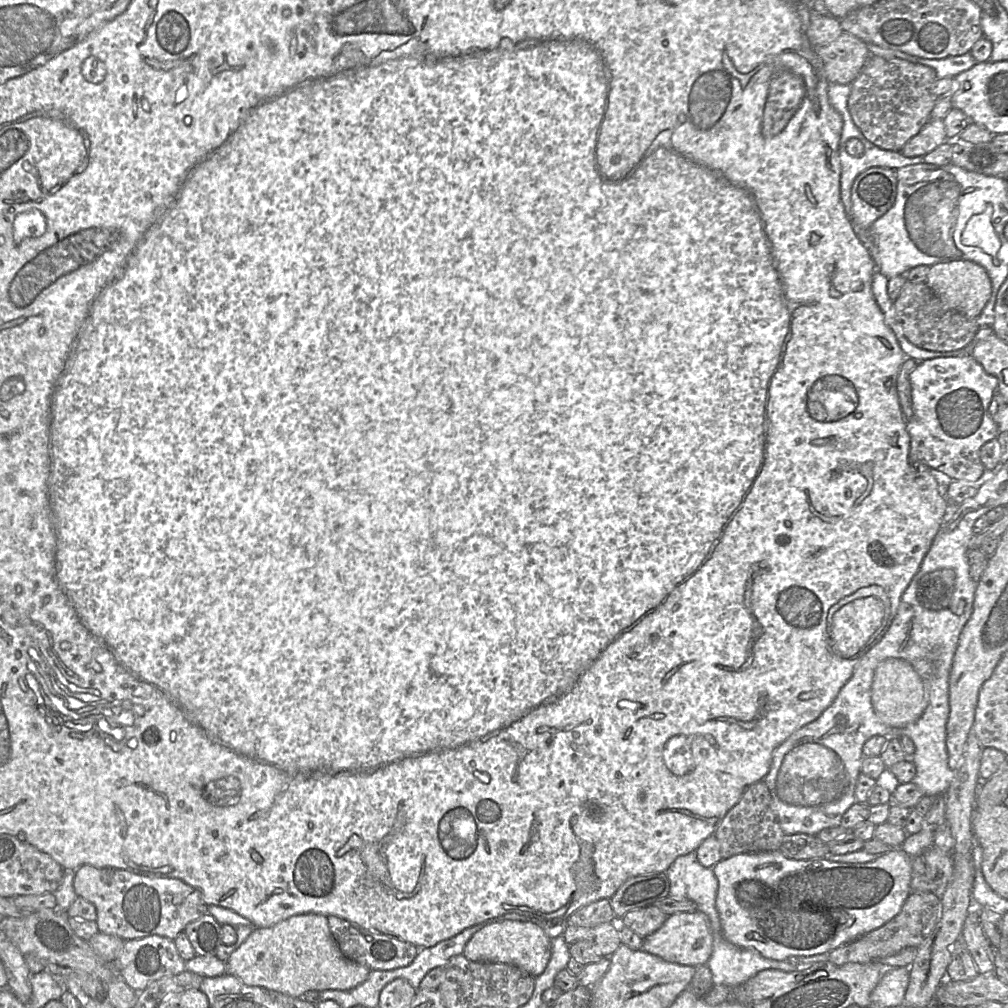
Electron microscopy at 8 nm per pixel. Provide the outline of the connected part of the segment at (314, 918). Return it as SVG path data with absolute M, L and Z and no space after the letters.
M316 913L294 915L266 928L254 927L248 938L230 955L226 968L226 973L238 977L248 986L257 986L297 998L310 990L353 989L363 983L370 973L367 967L348 959L341 952L330 931L327 917Z

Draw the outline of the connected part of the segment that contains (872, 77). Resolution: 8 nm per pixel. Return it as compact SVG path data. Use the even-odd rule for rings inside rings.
M872 55L854 79L848 98L848 110L854 124L864 137L875 146L899 152L902 147L915 136L930 120L931 111L936 104L932 88L937 80L934 69L902 59L885 59Z

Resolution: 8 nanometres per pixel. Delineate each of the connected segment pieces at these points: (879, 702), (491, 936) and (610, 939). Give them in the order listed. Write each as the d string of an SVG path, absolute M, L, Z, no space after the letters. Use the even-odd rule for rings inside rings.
M889 658L879 663L872 683L872 705L879 719L891 728L917 721L929 704L929 693L913 666L906 660Z
M506 920L477 931L467 942L462 954L471 961L513 965L537 977L544 972L550 960L551 939L531 921Z
M619 921L603 923L595 927L566 925L564 939L568 945L586 941L603 958L609 958L620 947Z

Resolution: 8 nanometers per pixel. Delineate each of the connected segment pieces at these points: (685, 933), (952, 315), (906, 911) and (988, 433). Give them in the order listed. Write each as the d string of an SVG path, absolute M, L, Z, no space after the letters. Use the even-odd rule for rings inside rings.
M700 911L681 912L668 916L657 931L644 938L642 951L670 963L693 967L705 965L713 951L713 935L708 916Z
M907 281L894 301L896 321L913 345L936 352L950 352L968 345L980 329L977 318L970 318L947 307L926 282Z
M911 892L900 913L880 928L842 945L828 953L828 962L841 966L847 963L865 964L893 956L907 947L918 948L934 932L941 916L940 897L932 892Z
M971 355L940 357L917 362L910 374L912 389L912 416L907 419L910 436L909 462L913 466L926 466L936 474L943 484L952 480L977 481L985 472L980 460L983 444L998 437L997 424L988 411L998 380L988 374Z

